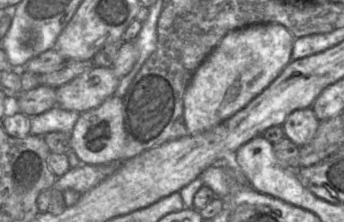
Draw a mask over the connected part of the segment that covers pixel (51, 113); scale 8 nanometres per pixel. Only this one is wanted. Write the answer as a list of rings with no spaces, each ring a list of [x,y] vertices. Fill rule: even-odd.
[[[56,106],[40,115],[31,117],[30,134],[43,137],[50,132],[71,134],[80,113]]]

